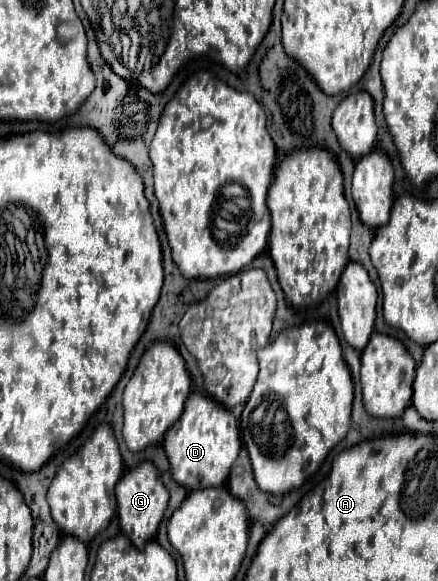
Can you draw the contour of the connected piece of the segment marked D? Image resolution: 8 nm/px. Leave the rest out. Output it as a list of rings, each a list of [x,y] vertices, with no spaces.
[[[193,392],[185,402],[185,410],[181,418],[167,430],[163,446],[171,462],[171,474],[177,484],[185,486],[187,490],[223,486],[227,482],[231,464],[239,456],[239,448],[241,448],[237,420],[233,412],[227,410],[215,398],[203,392]]]

